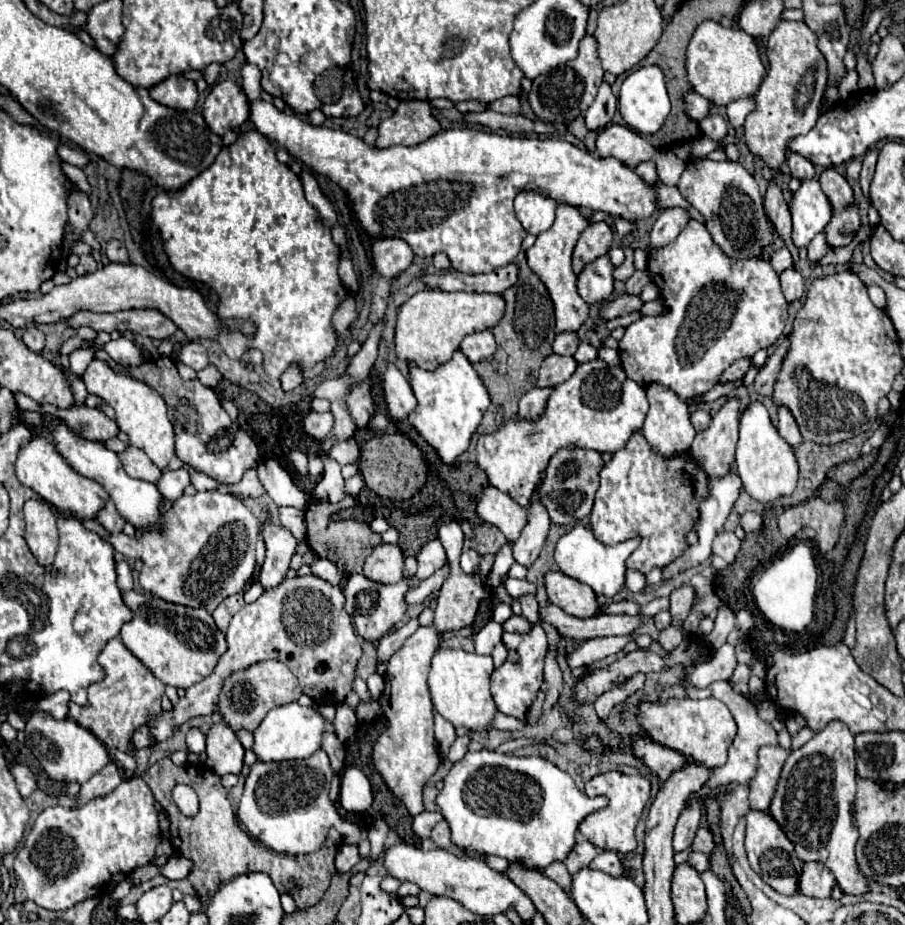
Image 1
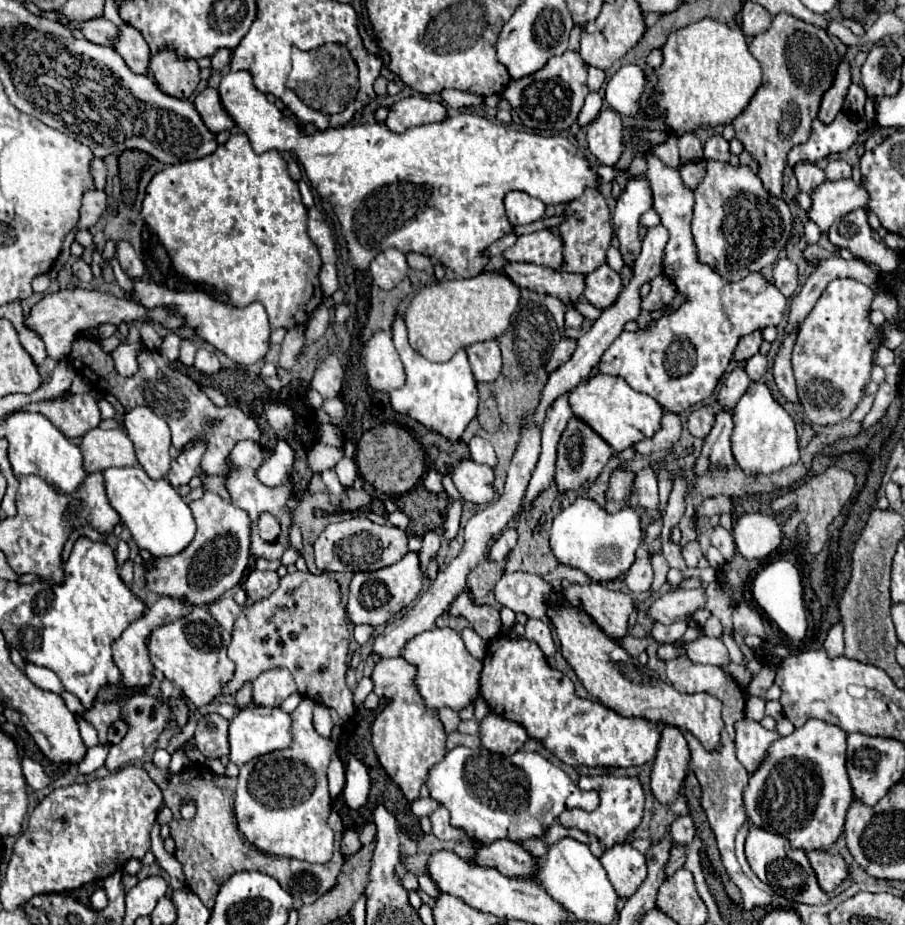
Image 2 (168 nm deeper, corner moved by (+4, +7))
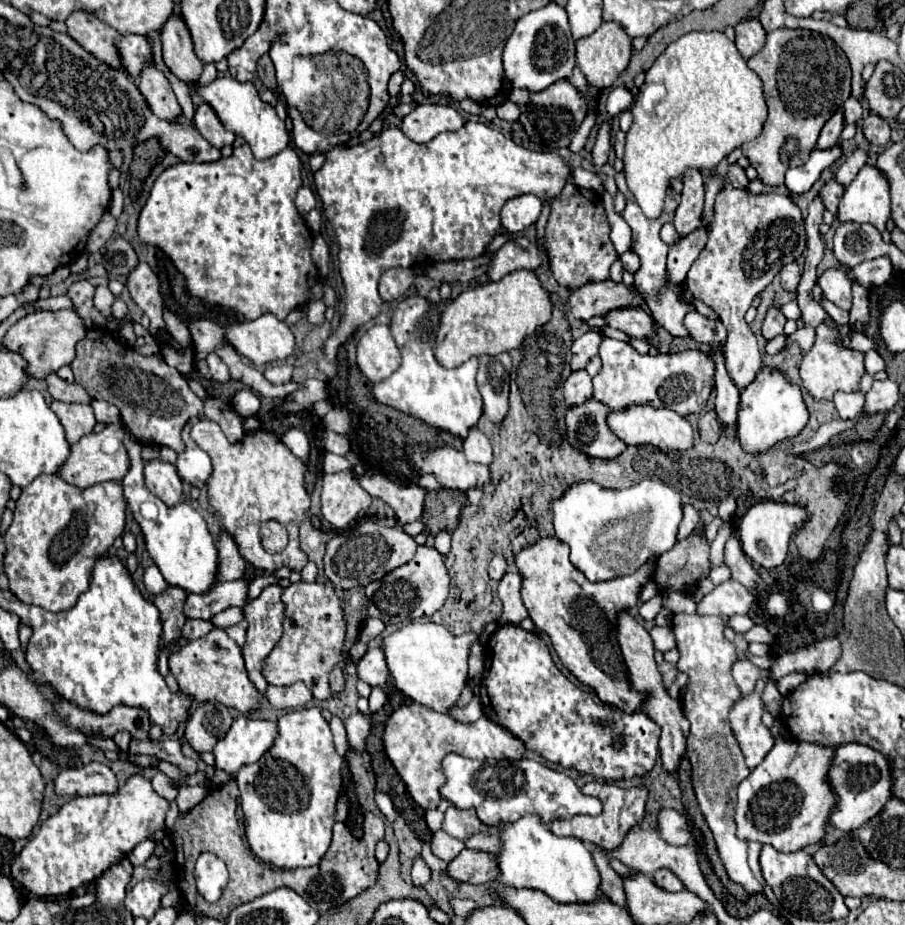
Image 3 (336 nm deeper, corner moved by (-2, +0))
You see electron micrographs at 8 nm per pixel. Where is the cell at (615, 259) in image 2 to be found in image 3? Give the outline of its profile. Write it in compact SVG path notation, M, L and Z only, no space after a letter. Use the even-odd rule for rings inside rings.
M626 251L626 253L622 253L622 255L620 255L620 261L622 261L624 269L630 271L630 273L634 273L634 271L640 267L640 259L638 259L638 255L636 255L634 251Z

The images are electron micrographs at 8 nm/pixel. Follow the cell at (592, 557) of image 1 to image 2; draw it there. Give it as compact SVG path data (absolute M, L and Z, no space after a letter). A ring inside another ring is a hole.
M576 498L570 506L562 508L562 512L554 516L550 528L550 546L558 562L584 570L592 580L604 582L614 580L632 566L642 540L644 530L640 526L640 516L632 506L620 508L618 512L606 512L590 498Z

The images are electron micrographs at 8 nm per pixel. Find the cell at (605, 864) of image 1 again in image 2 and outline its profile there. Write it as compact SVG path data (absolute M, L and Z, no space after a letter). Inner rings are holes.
M616 844L610 850L604 850L600 862L618 898L630 898L648 876L644 854L634 850L630 844Z

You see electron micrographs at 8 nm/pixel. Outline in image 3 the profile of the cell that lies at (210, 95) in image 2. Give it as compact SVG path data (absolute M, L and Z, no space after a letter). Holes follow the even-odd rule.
M202 103L198 109L196 109L196 115L194 115L194 125L196 129L202 133L202 137L212 143L214 147L222 149L224 145L232 145L236 135L232 131L228 131L222 121L216 117L214 109L208 105L208 103Z

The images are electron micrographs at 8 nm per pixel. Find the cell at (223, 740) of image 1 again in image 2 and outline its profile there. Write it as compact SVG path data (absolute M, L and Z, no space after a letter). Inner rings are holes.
M210 712L210 714L200 716L194 730L194 742L198 750L206 758L226 756L226 750L228 750L226 730L228 730L228 720L222 718L220 714Z

